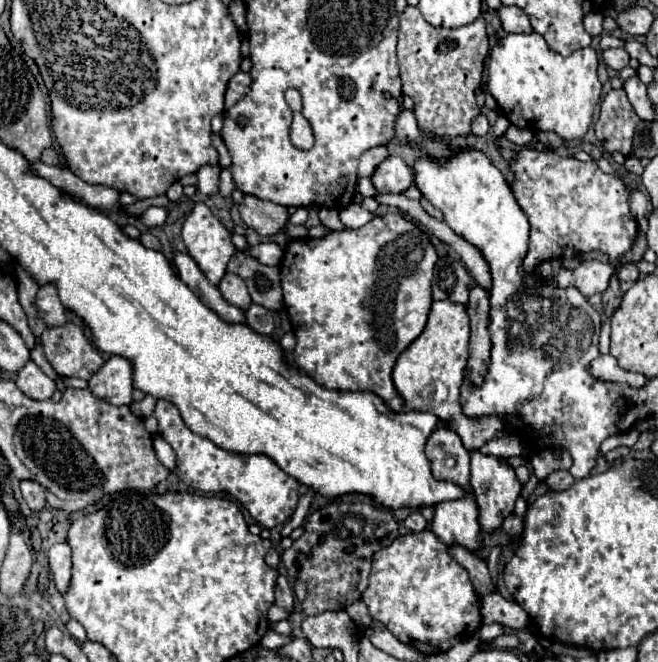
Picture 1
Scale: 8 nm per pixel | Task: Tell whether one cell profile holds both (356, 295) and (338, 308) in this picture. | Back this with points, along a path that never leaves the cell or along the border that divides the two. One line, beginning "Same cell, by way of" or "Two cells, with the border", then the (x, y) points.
Same cell, by way of (348, 302)

